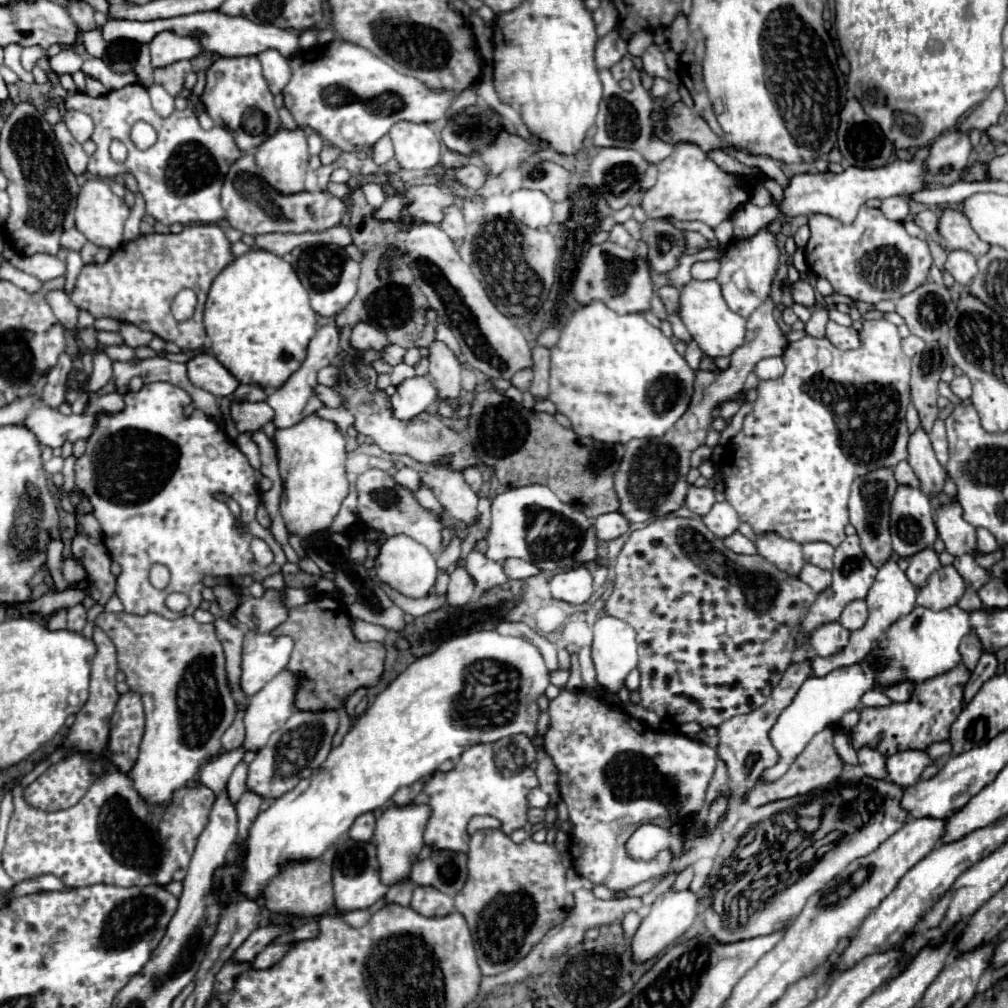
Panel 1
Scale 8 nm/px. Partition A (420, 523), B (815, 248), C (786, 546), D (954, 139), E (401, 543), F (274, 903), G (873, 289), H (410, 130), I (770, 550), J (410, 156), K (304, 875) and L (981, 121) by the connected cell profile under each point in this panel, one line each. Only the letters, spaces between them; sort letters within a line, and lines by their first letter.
A
B G
C I
D
E
F K
H J
L

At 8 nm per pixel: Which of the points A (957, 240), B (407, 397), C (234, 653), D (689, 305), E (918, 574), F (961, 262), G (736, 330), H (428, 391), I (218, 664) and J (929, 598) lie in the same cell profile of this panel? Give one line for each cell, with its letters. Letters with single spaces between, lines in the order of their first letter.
A
B H
C
D G
E
F
I
J

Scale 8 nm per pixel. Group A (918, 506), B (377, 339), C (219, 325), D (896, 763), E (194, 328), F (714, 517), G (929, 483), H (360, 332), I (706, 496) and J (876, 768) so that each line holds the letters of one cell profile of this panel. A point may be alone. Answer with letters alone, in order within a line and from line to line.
A
B H
C
D
E
F
G
I
J

